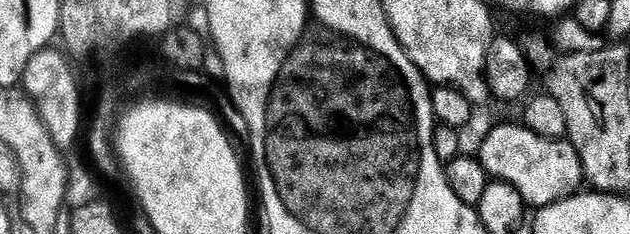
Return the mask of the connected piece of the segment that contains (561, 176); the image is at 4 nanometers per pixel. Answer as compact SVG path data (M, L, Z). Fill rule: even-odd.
M519 122L493 129L484 138L477 158L485 166L488 177L517 186L517 194L535 210L576 195L585 184L581 158L570 140L541 138Z

